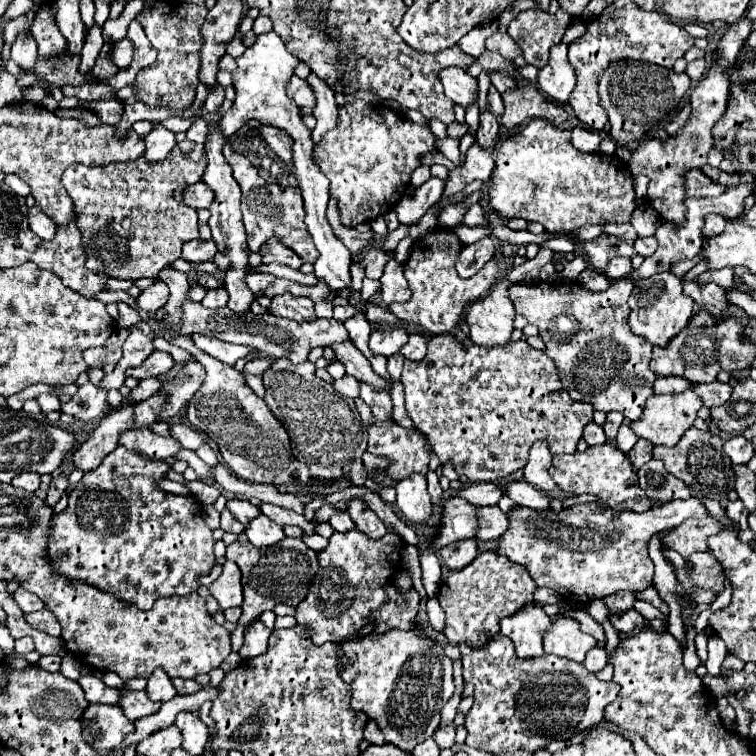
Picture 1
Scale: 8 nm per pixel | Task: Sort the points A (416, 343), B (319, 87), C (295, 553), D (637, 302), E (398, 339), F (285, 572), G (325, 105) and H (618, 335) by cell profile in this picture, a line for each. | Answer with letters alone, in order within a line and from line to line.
A
B G
C F
D
E
H

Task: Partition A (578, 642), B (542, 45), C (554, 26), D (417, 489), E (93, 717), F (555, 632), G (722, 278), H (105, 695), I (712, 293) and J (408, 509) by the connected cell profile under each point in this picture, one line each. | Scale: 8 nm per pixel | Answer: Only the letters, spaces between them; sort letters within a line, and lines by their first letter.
A F
B C
D J
E
G
H
I

